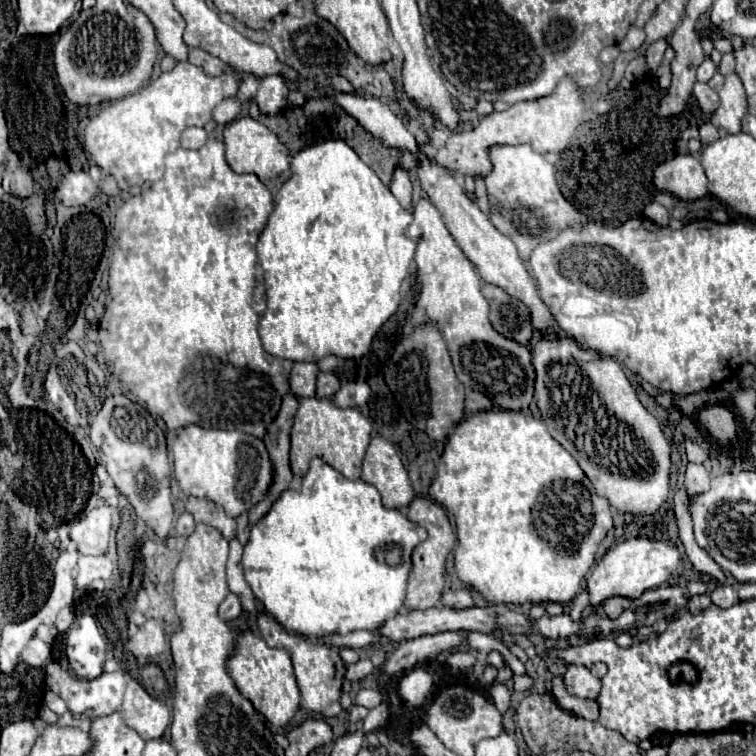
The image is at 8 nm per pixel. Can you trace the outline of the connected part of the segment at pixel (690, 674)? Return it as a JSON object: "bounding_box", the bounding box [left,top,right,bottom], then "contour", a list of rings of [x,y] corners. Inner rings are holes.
{"bounding_box":[669,662,697,684],"contour":[[[677,662],[677,664],[673,664],[673,666],[669,668],[669,678],[671,678],[673,682],[683,680],[683,682],[695,684],[695,682],[697,682],[697,670],[695,670],[695,666],[689,664],[689,662]]]}

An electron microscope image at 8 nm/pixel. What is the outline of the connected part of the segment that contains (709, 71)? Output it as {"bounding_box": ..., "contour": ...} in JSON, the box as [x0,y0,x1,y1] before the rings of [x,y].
{"bounding_box":[697,56,715,82],"contour":[[[705,56],[705,60],[699,64],[699,68],[697,68],[697,80],[699,82],[709,82],[711,80],[711,76],[715,74],[715,64],[713,64],[713,60],[709,58],[709,56]]]}

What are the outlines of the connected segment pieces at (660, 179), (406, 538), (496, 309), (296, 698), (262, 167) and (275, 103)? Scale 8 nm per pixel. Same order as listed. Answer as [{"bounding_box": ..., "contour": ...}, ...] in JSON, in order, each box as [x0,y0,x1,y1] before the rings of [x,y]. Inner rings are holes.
[{"bounding_box":[653,156,709,200],"contour":[[[675,156],[659,164],[653,172],[653,184],[661,192],[669,192],[681,200],[697,200],[709,194],[707,176],[695,156]]]},{"bounding_box":[243,458,427,638],"contour":[[[313,458],[311,460],[311,468],[303,478],[303,484],[299,490],[285,490],[279,500],[271,506],[271,510],[253,526],[251,536],[249,536],[249,544],[243,548],[243,570],[245,570],[245,580],[249,582],[255,598],[263,604],[263,608],[287,630],[309,636],[309,638],[323,638],[323,636],[331,636],[331,634],[349,634],[353,630],[377,630],[381,628],[389,618],[393,618],[397,612],[403,610],[403,600],[405,600],[405,592],[407,592],[407,578],[411,572],[411,554],[413,548],[423,542],[427,536],[425,528],[421,528],[419,524],[413,524],[401,510],[397,508],[385,508],[379,496],[379,490],[373,484],[359,480],[349,480],[345,476],[341,476],[341,472],[337,472],[335,468],[331,468],[327,462],[323,462],[321,458]]]},{"bounding_box":[483,284,533,346],"contour":[[[493,284],[483,286],[483,296],[489,300],[491,306],[489,320],[493,328],[509,340],[515,340],[523,346],[529,344],[533,326],[531,326],[531,316],[527,306]]]},{"bounding_box":[227,632,301,726],"contour":[[[243,632],[237,638],[237,646],[233,650],[233,656],[227,662],[227,668],[239,692],[247,700],[251,700],[255,710],[261,712],[271,724],[285,726],[299,710],[301,694],[295,682],[295,674],[293,674],[293,666],[287,650],[269,648],[263,638],[255,636],[253,632]]]},{"bounding_box":[223,116,291,182],"contour":[[[241,116],[229,122],[225,126],[223,136],[225,136],[225,148],[227,148],[227,162],[239,174],[251,172],[251,174],[257,174],[261,182],[267,182],[277,178],[289,168],[291,156],[289,152],[285,152],[285,146],[281,144],[281,140],[277,140],[277,134],[273,134],[267,126],[253,120],[251,116]]]},{"bounding_box":[255,74,289,116],"contour":[[[273,74],[273,76],[261,78],[259,90],[255,94],[255,102],[259,104],[263,114],[273,116],[287,106],[287,94],[289,94],[289,88],[285,78],[279,74]]]}]

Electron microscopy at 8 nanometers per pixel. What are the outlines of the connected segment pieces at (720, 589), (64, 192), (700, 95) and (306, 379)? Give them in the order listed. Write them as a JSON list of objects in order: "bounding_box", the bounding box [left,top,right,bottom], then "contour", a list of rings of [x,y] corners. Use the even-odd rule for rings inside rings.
[{"bounding_box":[709,584,739,608],"contour":[[[719,584],[709,596],[711,596],[711,602],[715,606],[719,606],[719,608],[731,608],[733,604],[739,602],[739,596],[737,596],[737,592],[731,586],[721,586]]]},{"bounding_box":[55,170,97,206],"contour":[[[81,170],[81,172],[69,172],[55,194],[65,206],[83,206],[95,196],[95,192],[97,184],[91,180],[87,172]]]},{"bounding_box":[693,84,719,114],"contour":[[[695,84],[693,86],[693,94],[695,94],[695,98],[699,100],[699,106],[701,106],[701,110],[705,112],[705,114],[711,114],[711,112],[715,112],[717,110],[717,106],[719,106],[719,96],[717,96],[717,92],[715,90],[711,90],[707,84]]]},{"bounding_box":[289,362,319,398],"contour":[[[295,362],[291,370],[291,378],[289,378],[291,394],[295,394],[297,398],[315,396],[317,374],[319,374],[317,362]]]}]

